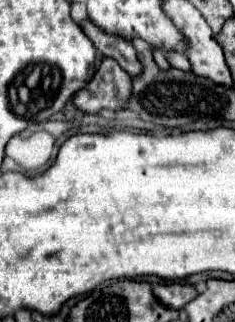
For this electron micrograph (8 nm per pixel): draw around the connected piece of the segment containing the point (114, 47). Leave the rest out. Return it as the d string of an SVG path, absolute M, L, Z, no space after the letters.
M85 19L81 21L81 29L91 37L91 41L95 43L95 47L105 55L105 57L111 57L115 59L131 77L137 77L141 75L143 67L137 59L137 53L135 53L135 47L131 41L125 41L117 35L109 35L109 33L103 33L101 27L97 27L91 19Z

